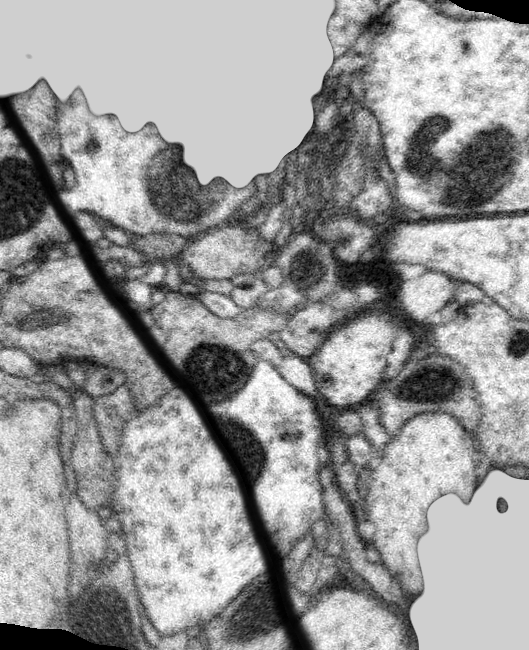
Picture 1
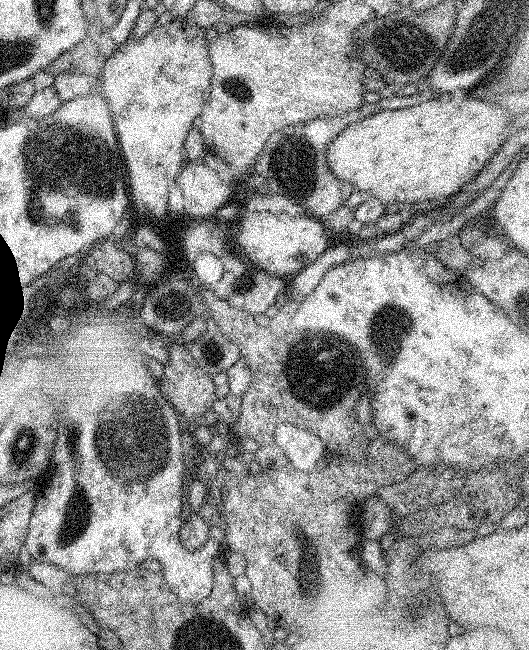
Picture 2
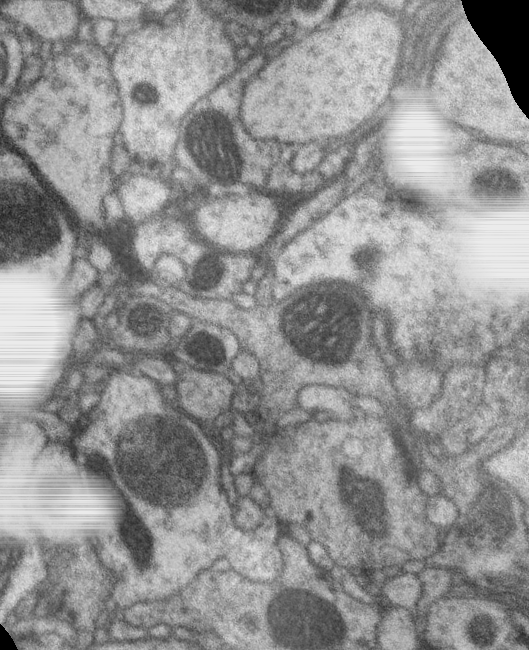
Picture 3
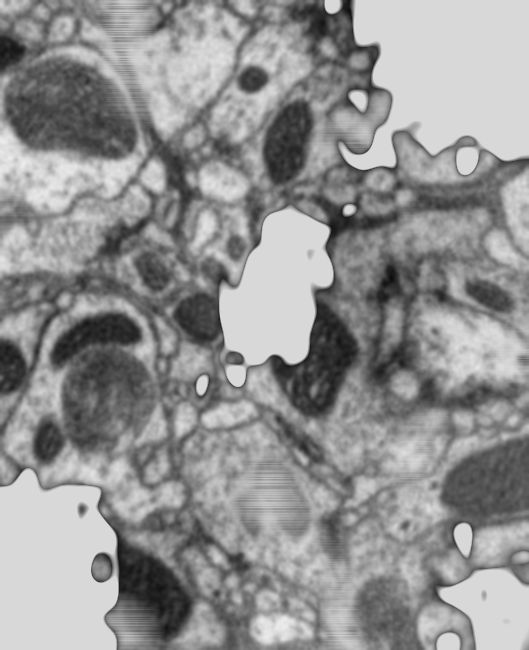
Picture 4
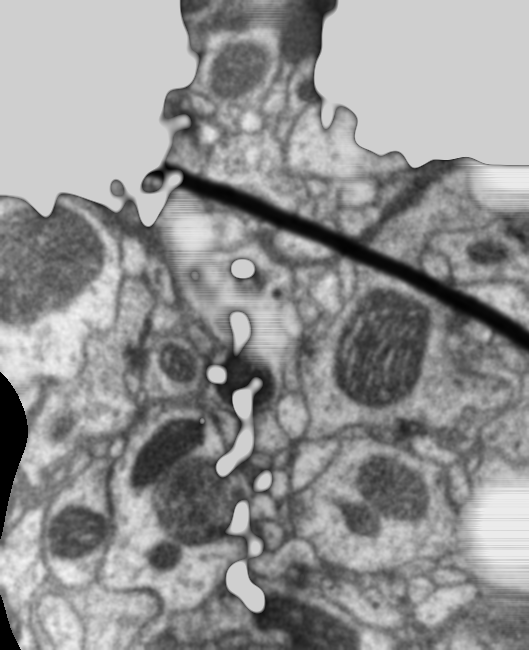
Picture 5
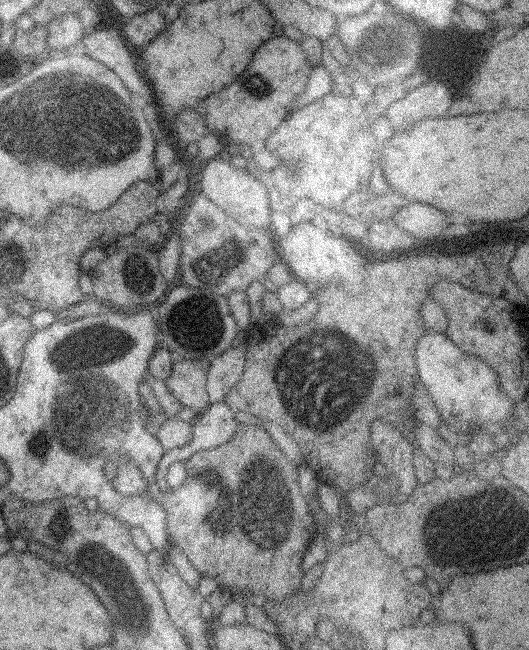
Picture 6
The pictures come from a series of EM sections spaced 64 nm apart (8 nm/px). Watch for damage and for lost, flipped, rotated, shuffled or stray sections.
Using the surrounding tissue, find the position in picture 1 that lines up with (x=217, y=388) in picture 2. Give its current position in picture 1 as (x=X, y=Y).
(x=213, y=280)

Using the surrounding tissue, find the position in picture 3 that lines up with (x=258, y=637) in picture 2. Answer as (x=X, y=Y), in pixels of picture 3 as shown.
(x=351, y=589)

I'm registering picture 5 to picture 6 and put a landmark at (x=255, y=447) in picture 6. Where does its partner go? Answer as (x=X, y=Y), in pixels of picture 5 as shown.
(x=351, y=451)

